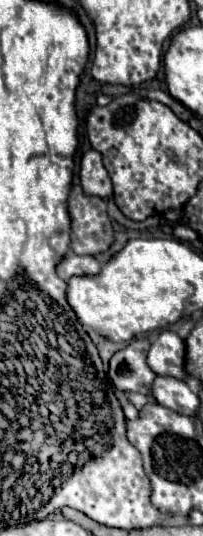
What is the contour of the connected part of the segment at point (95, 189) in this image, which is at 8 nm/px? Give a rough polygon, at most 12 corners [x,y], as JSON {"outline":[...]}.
{"outline":[[97,150],[81,156],[81,188],[109,200],[111,178]]}

